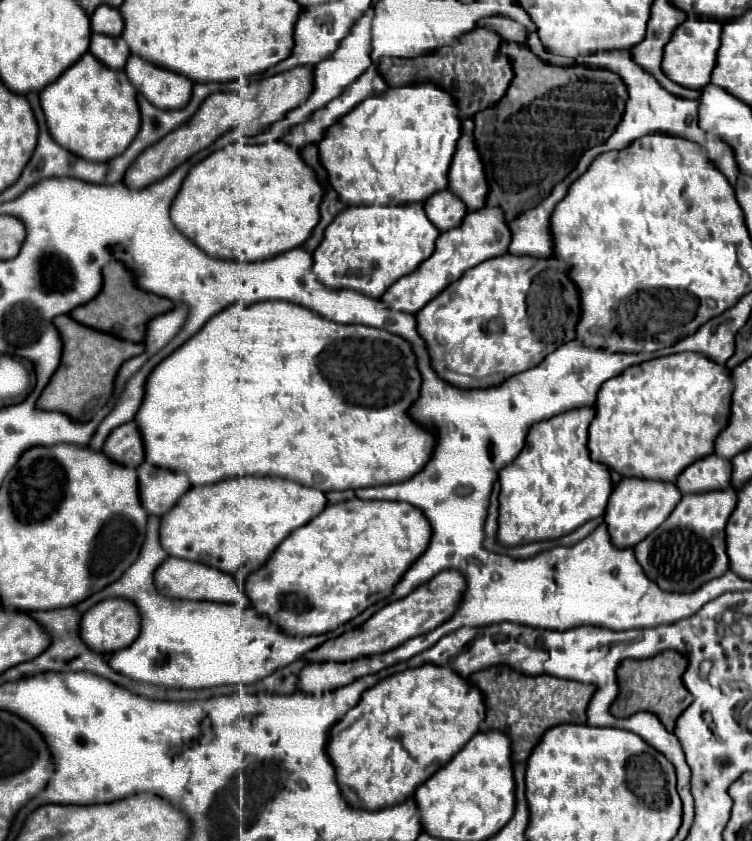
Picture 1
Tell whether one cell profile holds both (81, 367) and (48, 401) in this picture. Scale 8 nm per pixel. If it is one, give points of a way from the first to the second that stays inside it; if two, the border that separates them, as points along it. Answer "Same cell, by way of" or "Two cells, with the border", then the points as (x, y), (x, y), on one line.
Same cell, by way of (72, 390)

